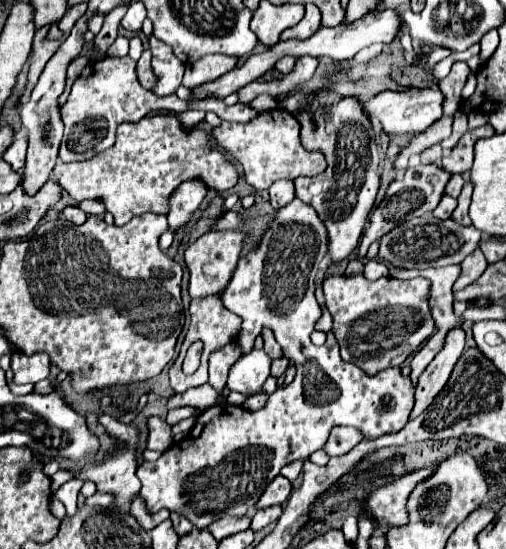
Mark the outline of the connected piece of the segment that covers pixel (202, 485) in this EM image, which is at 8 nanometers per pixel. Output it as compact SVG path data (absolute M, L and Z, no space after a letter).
M295 198L287 206L279 208L279 214L273 220L271 228L267 230L267 234L263 236L259 248L239 260L229 284L219 294L223 306L241 316L243 320L243 330L239 332L237 338L239 348L243 352L253 350L255 336L259 336L263 328L271 328L279 346L283 348L283 356L291 360L291 364L297 370L295 380L289 386L271 394L267 404L257 412L249 412L233 404L215 404L203 410L197 416L193 430L181 442L175 442L169 450L165 450L159 460L143 462L137 468L137 478L141 480L139 496L143 498L149 514L167 508L169 512L185 516L195 528L203 530L211 522L223 518L225 514L229 516L247 514L249 508L257 504L265 488L271 484L271 480L281 472L281 468L287 462L309 458L315 450L323 448L331 424L353 426L361 430L363 438L367 440L397 432L407 424L413 406L413 386L409 378L401 376L399 368L387 368L377 376L361 374L359 368L341 359L339 344L332 331L327 333L323 345L311 344L309 336L315 330L315 322L321 318L321 306L315 300L315 274L325 252L327 230L323 222L319 222L315 210L311 210L305 202Z

